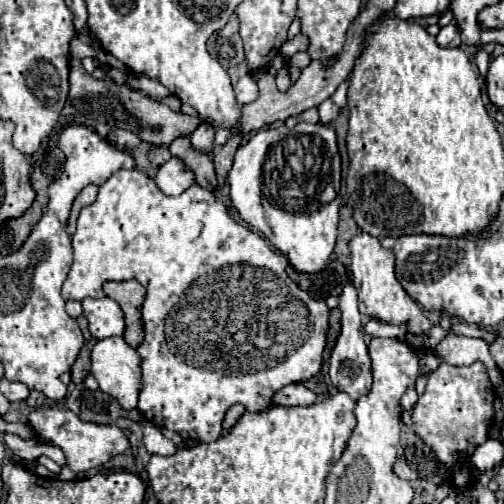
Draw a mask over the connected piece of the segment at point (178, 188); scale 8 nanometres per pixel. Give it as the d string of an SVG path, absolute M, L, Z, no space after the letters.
M171 157L159 167L155 183L165 195L181 195L187 187L195 183L195 177L191 175L191 169L181 159Z

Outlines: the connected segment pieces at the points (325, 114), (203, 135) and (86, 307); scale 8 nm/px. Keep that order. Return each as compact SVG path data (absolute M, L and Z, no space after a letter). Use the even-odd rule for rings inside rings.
M325 99L317 109L319 109L321 123L333 123L337 119L337 115L339 115L339 109L335 107L333 99Z
M201 121L199 127L191 133L191 143L199 151L211 151L213 139L215 139L215 129L213 129L213 125L209 121L207 123Z
M85 299L83 301L83 315L89 321L91 335L95 339L105 339L113 335L123 335L123 311L121 307L109 299Z

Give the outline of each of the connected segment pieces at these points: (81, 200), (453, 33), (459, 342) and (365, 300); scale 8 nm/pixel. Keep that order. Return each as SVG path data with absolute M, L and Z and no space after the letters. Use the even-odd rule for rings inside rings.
M87 185L87 187L83 187L81 193L75 197L73 207L71 207L71 215L69 215L69 221L67 221L67 233L69 233L69 235L75 233L75 223L77 223L77 217L79 217L81 207L91 205L91 203L95 201L95 197L97 197L97 189L99 189L97 185Z
M449 23L447 27L441 27L441 31L437 35L437 43L441 47L459 47L459 43L461 43L459 29L453 23Z
M448 334L436 347L436 352L441 355L441 359L447 365L471 365L475 361L481 361L489 369L491 383L499 387L501 381L501 371L493 363L495 359L491 357L489 344L480 338L465 337L462 335Z
M359 233L351 239L351 271L353 271L353 281L359 293L359 311L361 315L379 319L389 325L407 325L409 333L423 335L429 327L431 321L423 315L419 305L405 293L401 283L395 277L395 255L391 249L381 247L379 239Z

